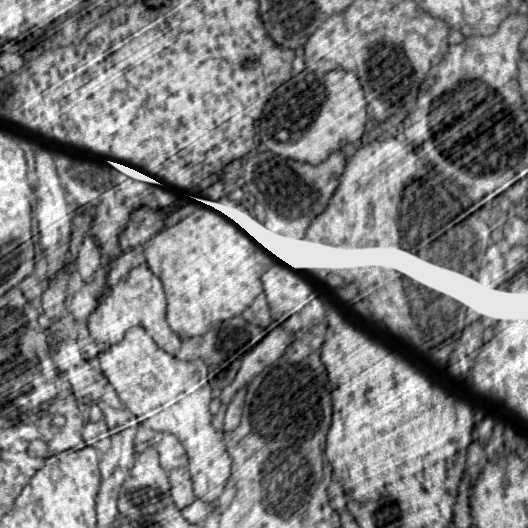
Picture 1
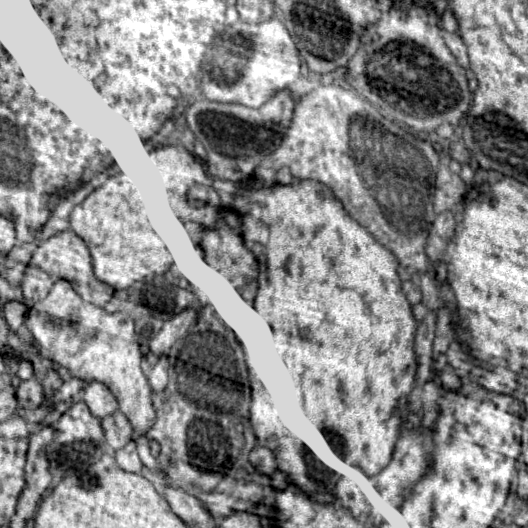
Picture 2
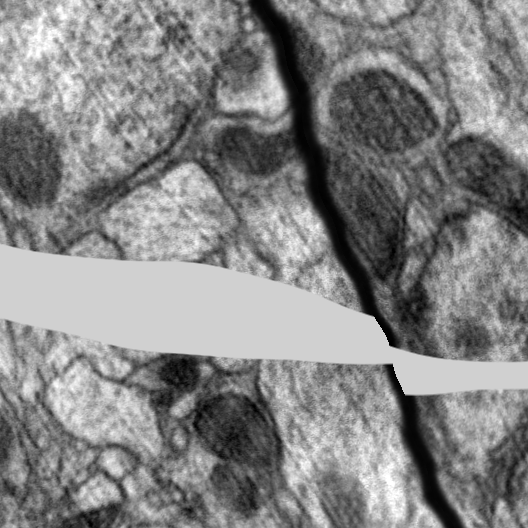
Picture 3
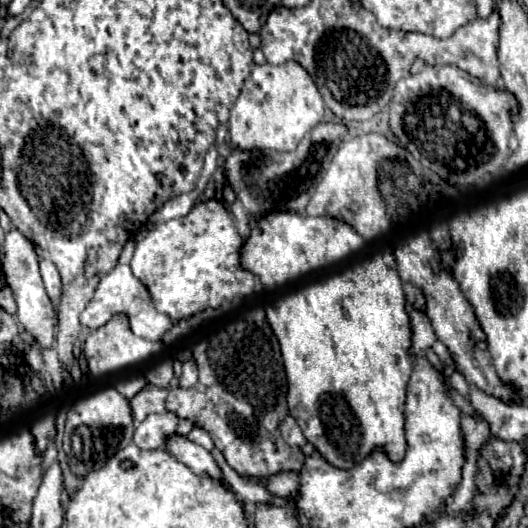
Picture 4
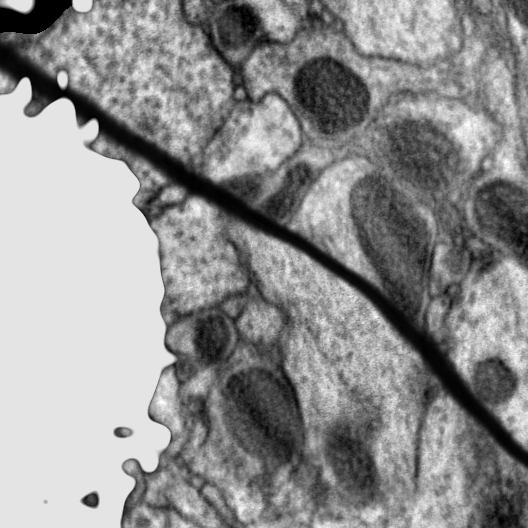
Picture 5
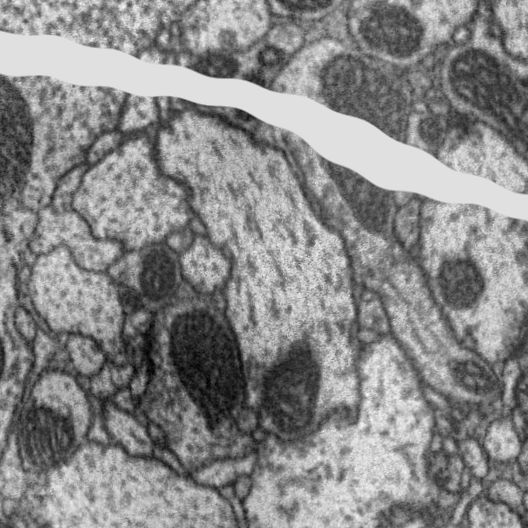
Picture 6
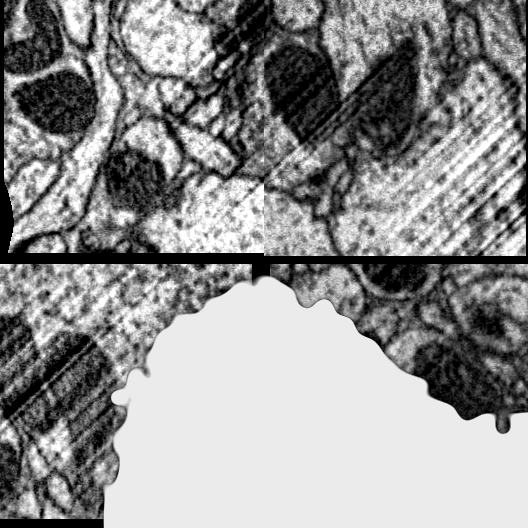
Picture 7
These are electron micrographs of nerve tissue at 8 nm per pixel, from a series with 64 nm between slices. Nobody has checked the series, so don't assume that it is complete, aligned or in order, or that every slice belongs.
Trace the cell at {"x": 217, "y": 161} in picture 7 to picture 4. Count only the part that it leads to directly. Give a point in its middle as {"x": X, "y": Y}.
{"x": 200, "y": 461}

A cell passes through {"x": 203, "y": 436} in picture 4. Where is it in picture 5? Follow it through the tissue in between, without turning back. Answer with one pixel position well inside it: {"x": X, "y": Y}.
{"x": 215, "y": 497}

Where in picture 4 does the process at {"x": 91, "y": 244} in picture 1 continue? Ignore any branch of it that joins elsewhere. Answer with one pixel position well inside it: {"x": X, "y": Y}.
{"x": 52, "y": 281}

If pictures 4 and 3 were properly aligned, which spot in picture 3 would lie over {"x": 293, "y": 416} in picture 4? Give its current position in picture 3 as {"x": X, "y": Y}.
{"x": 288, "y": 483}

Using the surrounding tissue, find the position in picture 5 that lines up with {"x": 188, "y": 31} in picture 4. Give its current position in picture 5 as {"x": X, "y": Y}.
{"x": 169, "y": 73}

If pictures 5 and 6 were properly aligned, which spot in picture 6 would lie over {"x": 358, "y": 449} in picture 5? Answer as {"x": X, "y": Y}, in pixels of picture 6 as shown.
{"x": 298, "y": 402}

